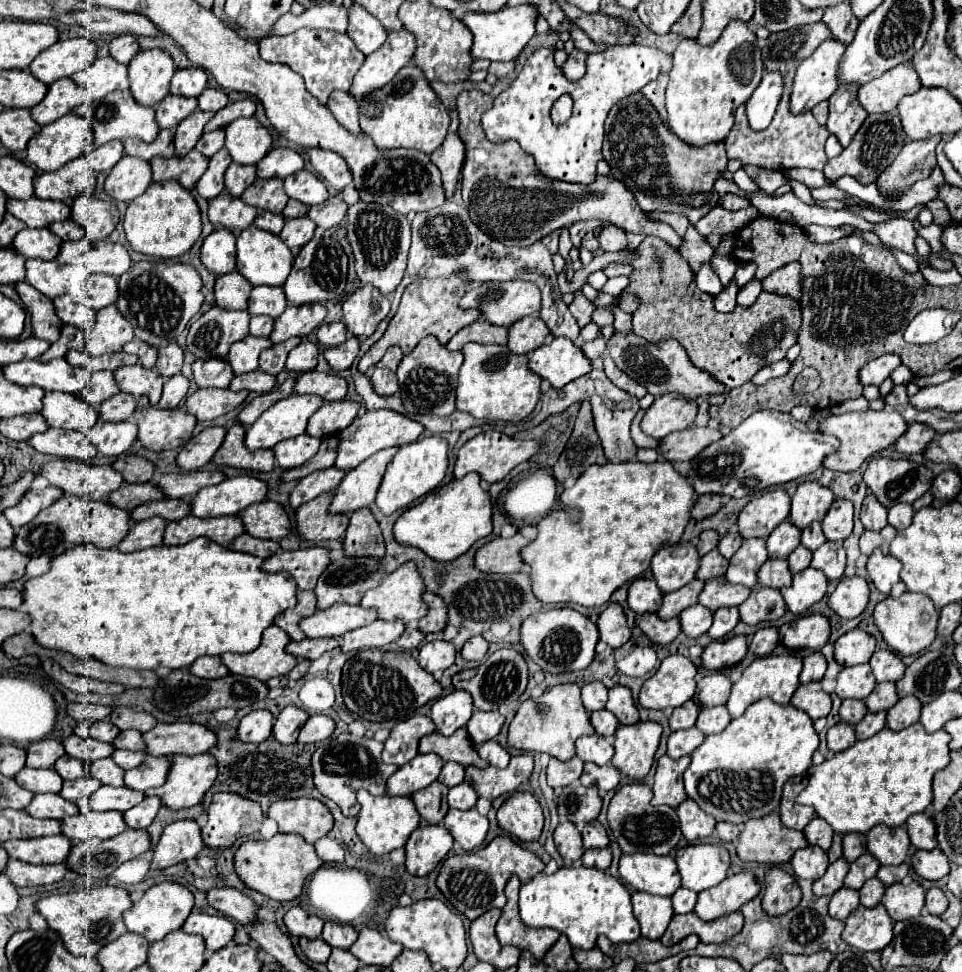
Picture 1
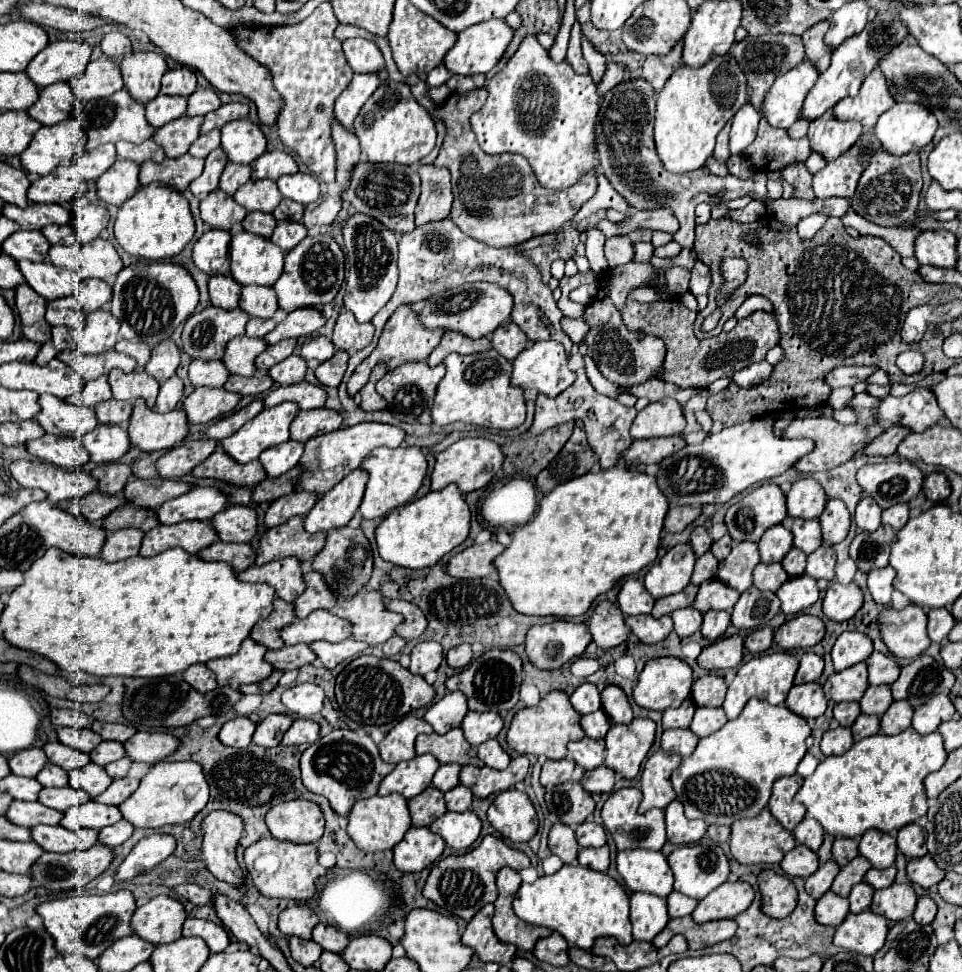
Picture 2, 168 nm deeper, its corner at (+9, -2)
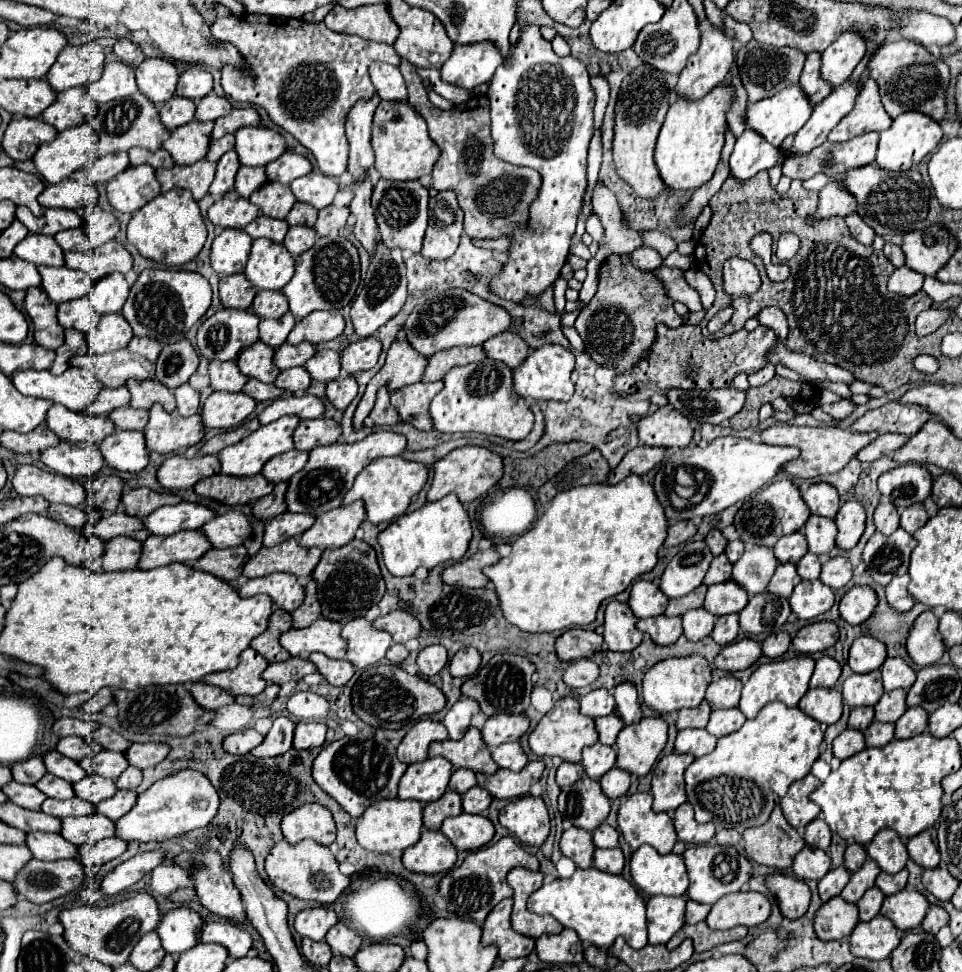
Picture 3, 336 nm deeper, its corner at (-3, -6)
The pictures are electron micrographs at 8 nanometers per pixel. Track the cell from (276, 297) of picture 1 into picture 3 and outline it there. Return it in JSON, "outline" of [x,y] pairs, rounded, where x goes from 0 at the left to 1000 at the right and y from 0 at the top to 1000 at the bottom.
{"outline":[[[270,298],[262,311],[262,317],[270,327],[291,327],[299,321],[299,309],[291,298]]]}

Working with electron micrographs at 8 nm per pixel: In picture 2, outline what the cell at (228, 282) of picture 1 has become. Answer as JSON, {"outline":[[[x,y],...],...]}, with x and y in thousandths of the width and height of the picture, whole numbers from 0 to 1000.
{"outline":[[[220,284],[216,290],[216,300],[218,300],[220,313],[227,317],[233,317],[233,319],[247,317],[249,298],[252,298],[252,294],[245,292],[239,284]]]}

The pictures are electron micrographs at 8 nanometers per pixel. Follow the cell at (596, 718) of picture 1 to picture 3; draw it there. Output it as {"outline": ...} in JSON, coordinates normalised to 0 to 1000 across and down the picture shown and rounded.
{"outline":[[[632,735],[632,737],[626,737],[626,739],[620,739],[620,751],[624,755],[624,763],[626,765],[636,767],[647,749],[649,749],[649,743],[640,735]]]}

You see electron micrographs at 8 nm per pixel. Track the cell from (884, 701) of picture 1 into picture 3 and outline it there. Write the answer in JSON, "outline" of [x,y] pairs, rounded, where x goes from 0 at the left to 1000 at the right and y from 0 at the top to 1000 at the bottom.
{"outline":[[[942,710],[919,712],[909,730],[913,743],[931,743],[942,733]]]}

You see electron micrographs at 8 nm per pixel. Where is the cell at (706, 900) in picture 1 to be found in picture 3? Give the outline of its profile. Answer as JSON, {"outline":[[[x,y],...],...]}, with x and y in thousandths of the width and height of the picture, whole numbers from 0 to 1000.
{"outline":[[[765,918],[751,922],[738,936],[734,951],[740,957],[759,957],[763,953],[786,953],[800,942],[800,928],[790,918]]]}

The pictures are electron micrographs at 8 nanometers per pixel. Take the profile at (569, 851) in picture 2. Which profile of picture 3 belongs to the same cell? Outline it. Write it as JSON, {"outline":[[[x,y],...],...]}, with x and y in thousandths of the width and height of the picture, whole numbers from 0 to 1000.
{"outline":[[[593,852],[584,858],[582,874],[586,881],[595,883],[601,893],[613,893],[620,872],[613,856],[607,856],[607,852]]]}

